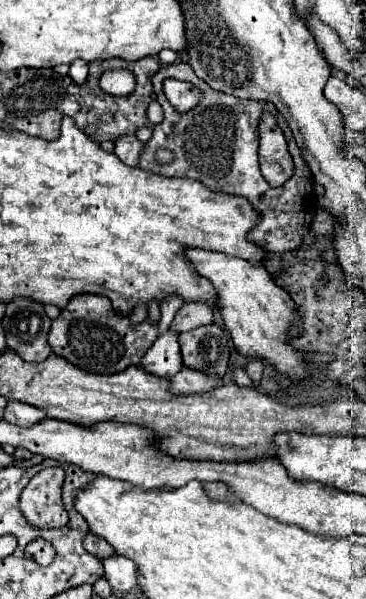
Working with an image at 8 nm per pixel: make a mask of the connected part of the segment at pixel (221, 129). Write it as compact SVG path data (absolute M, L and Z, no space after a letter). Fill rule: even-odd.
M174 63L174 65L162 67L152 77L152 85L158 95L158 103L164 109L164 121L154 127L154 135L146 143L146 149L142 153L140 167L154 171L158 175L164 175L164 177L190 177L190 179L204 183L208 189L212 187L212 191L224 191L224 193L232 193L238 197L246 197L254 205L254 209L260 213L260 219L262 219L260 225L256 225L250 231L248 235L250 241L258 243L266 251L278 251L278 253L294 251L296 247L300 247L302 237L310 231L312 217L316 211L316 195L312 189L314 179L306 161L302 159L298 145L292 139L292 131L286 119L280 117L278 109L272 103L246 101L246 99L238 99L238 97L210 89L208 85L204 85L204 81L200 81L194 75L188 63ZM162 77L172 77L172 79L180 79L180 81L188 81L196 85L202 91L202 99L198 101L194 109L186 113L178 113L172 105L168 105L168 99L164 97ZM262 113L274 113L274 119L280 125L288 141L288 149L296 165L292 179L286 181L278 189L270 187L258 169L258 123L260 123ZM248 123L250 123L250 141L244 141L244 131L248 129ZM158 149L170 149L174 153L174 159L166 165L158 165L156 163Z

